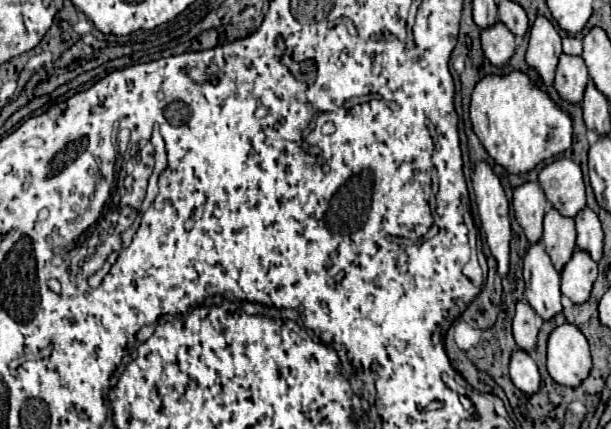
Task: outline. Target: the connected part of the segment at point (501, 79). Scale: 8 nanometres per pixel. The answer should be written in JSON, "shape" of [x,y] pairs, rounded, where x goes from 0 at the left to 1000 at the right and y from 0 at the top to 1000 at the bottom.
{"shape":[[[838,168],[831,177],[792,177],[773,214],[769,280],[776,312],[786,322],[795,354],[835,406],[861,406],[887,373],[920,359],[936,336],[933,270],[923,266],[900,224],[877,205],[854,168]]]}

